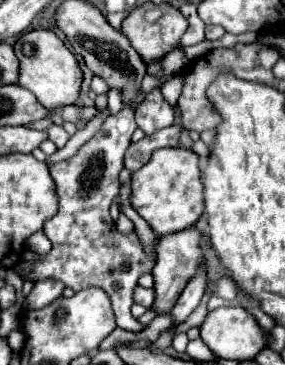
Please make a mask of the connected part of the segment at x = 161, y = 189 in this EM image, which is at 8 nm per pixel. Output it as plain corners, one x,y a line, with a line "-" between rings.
186,148
156,150
146,166
132,174
132,206
158,236
194,226
204,214
204,186
200,180
200,158

